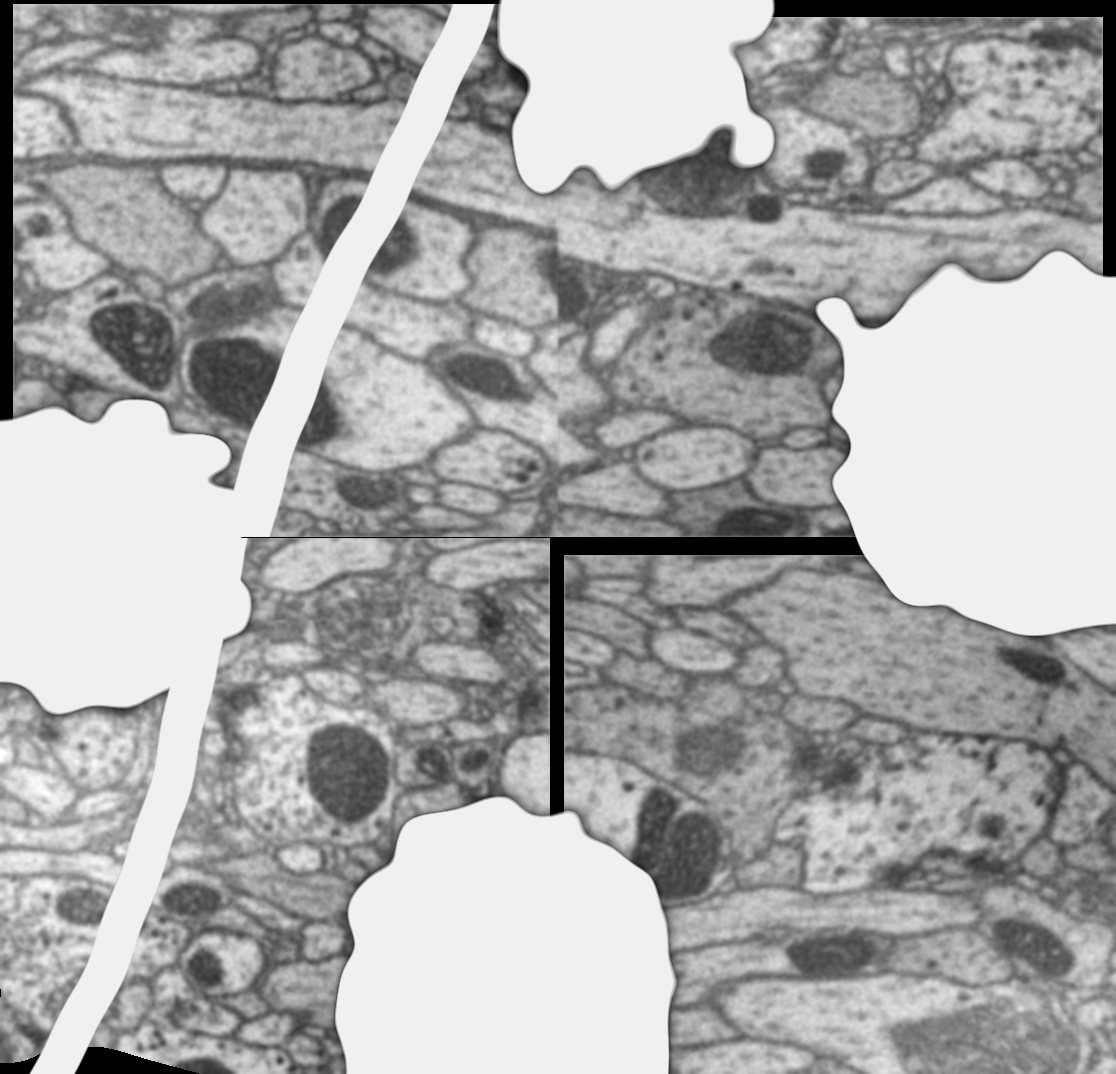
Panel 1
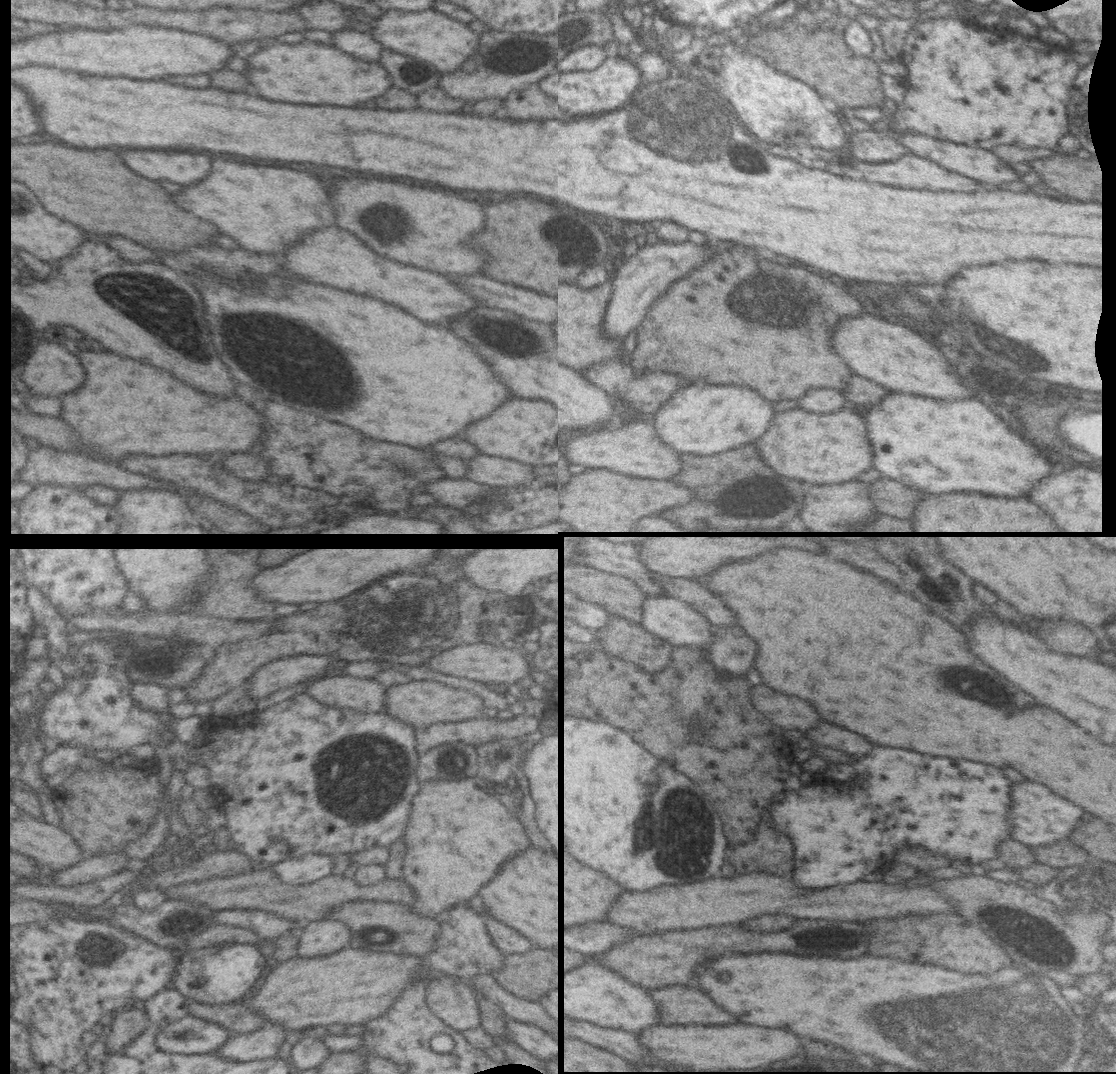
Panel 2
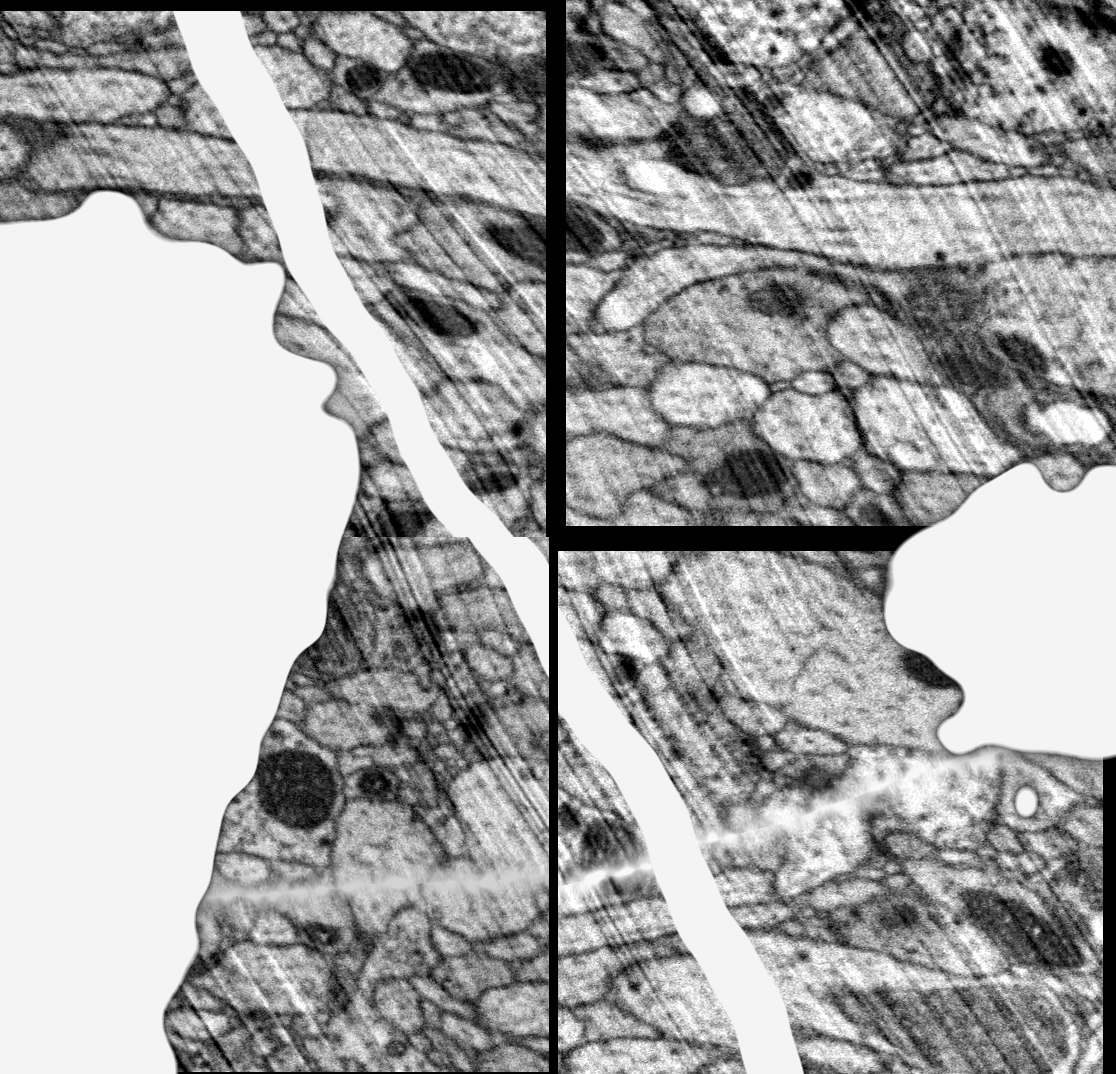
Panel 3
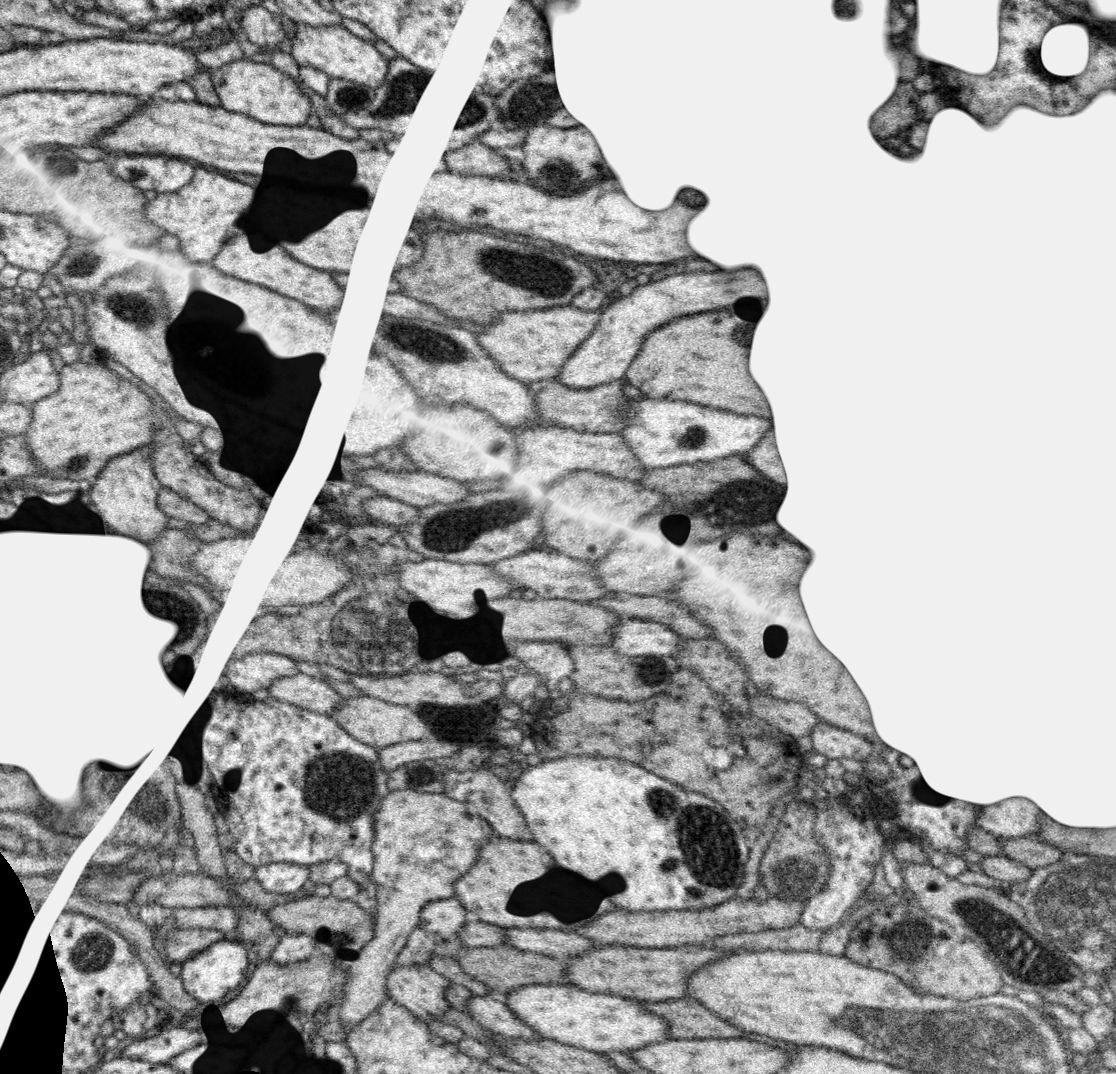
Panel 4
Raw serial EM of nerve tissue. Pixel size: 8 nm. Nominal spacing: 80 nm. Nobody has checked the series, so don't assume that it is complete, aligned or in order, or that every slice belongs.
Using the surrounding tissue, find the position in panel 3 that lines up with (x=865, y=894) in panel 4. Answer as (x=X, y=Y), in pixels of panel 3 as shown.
(x=838, y=875)

